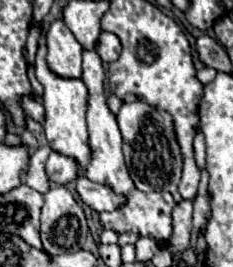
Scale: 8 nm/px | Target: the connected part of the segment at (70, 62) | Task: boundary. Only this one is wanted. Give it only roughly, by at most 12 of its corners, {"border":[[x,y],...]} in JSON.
{"border":[[62,20],[46,34],[48,68],[82,76],[82,46]]}

